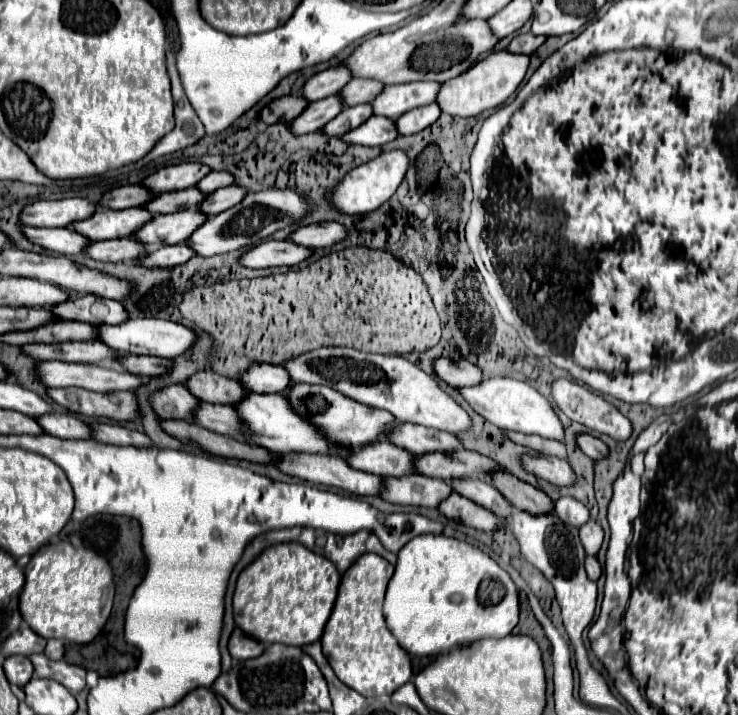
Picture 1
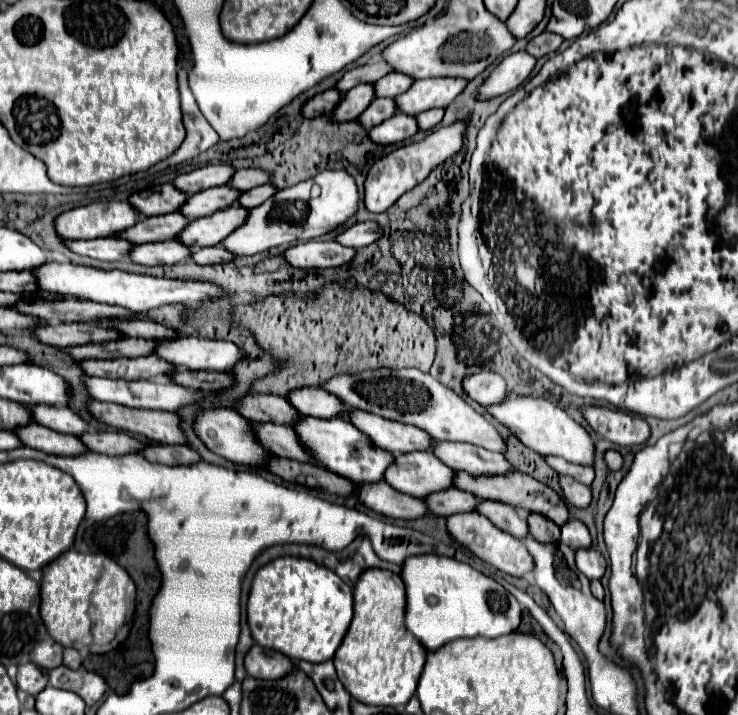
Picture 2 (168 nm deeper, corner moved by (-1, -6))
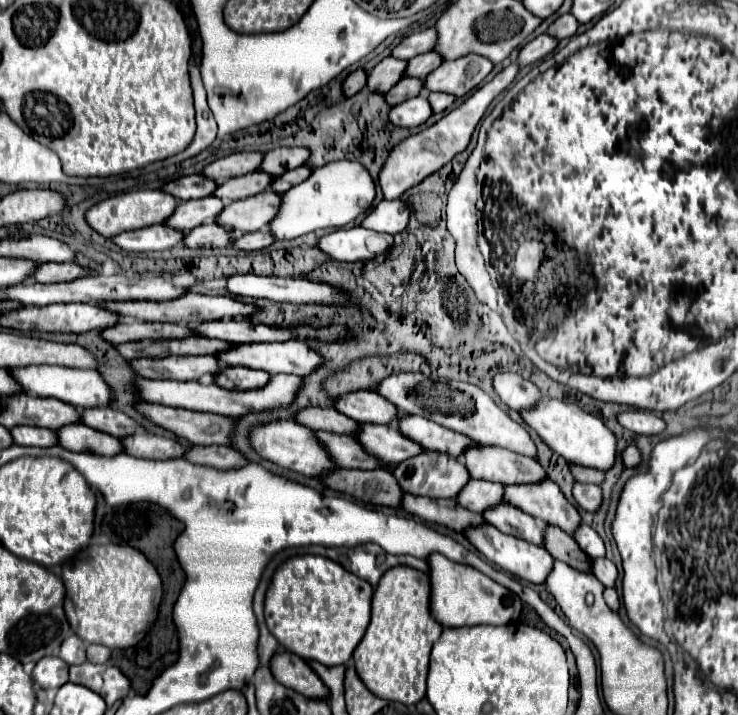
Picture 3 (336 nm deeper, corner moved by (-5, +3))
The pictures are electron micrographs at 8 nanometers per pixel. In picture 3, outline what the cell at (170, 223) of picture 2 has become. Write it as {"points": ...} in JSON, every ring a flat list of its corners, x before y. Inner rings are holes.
{"points":[[203,197,197,201,179,201,179,207,175,207,171,219,165,219,163,225,187,233,201,223,213,221,213,217,221,213,221,209,223,201,215,197]]}

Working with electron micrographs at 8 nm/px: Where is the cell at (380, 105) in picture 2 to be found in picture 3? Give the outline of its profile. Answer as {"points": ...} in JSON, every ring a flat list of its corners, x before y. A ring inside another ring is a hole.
{"points":[[403,77,399,83,395,83,395,87,391,87,391,91,385,93,385,101,389,103,389,107,395,107,411,97,417,97,421,91,423,91,423,79]]}

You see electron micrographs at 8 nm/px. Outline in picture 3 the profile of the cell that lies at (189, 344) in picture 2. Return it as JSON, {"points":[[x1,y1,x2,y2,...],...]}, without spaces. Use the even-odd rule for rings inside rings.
{"points":[[287,341,287,343,243,343,231,345,231,351,219,351,215,355,219,359,219,367,251,367,261,369,271,375,275,373,291,373,291,375,309,375,323,359,311,351,303,341]]}

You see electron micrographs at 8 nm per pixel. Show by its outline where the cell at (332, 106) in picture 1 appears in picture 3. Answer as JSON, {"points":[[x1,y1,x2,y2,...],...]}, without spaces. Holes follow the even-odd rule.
{"points":[[385,57,383,61,379,61,369,73,367,73,367,87,369,91,379,91,379,93,387,93,401,77,405,71,407,61,399,61,393,57]]}

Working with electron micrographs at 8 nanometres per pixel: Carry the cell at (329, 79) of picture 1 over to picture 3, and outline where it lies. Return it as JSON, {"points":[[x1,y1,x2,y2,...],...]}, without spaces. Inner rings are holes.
{"points":[[427,29,427,31,421,31,421,33,413,33,413,35,407,35,407,37,401,39,401,43,391,51,391,57,413,59,415,55,431,51,433,43,435,43,435,31,433,29]]}

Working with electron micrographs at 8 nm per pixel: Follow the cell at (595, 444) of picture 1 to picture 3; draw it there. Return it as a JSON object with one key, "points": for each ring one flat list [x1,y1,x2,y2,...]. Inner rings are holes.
{"points":[[629,445,625,451,623,451,623,463,625,463,625,467,637,467,639,463,641,463,641,453,639,453,639,449,635,447,635,445]]}

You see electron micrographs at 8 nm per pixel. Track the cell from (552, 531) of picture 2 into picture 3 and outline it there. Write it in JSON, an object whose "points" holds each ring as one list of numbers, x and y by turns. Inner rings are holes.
{"points":[[547,525,545,527,545,541,543,547,559,561,579,569,579,571,591,571,591,559,579,549,579,545,575,543,575,539,571,535,567,535,563,529,555,527,555,525]]}

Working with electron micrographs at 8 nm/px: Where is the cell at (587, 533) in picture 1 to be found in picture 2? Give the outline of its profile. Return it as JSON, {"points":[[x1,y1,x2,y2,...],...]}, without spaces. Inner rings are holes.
{"points":[[589,548,589,550,583,550,583,552,577,552,577,568,589,580,601,580,607,564,605,564,605,558,595,548]]}

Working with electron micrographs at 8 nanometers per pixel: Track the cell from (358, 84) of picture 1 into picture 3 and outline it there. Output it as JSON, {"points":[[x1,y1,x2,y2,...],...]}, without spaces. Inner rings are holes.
{"points":[[435,51,423,53,423,55,417,55,415,59,409,59,409,61,407,61,407,71,405,71,405,75,407,75,407,77,425,79,425,77,427,77,433,69,437,69,441,63,443,63,443,59,441,59]]}

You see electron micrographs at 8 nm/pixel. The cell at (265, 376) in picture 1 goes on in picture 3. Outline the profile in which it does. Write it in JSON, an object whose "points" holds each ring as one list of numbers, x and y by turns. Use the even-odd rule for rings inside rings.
{"points":[[351,391,335,399,333,407,343,411,343,415,355,419,357,423,393,423,397,407,387,399,375,395,373,391]]}

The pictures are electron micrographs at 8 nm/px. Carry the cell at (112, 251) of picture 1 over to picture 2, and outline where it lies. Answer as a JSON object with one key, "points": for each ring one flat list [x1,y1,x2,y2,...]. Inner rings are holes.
{"points":[[167,240,167,242,153,242,153,244,139,244,131,250,129,260,145,266,157,266,157,264,177,264,181,260,187,260,191,256,191,250,181,240]]}

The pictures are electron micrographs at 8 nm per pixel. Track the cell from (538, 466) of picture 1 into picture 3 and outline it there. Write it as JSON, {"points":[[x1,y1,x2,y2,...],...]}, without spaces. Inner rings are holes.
{"points":[[575,483,573,485,573,497,575,501,585,509,585,511,597,511,601,505,601,487,595,485,585,485,585,483]]}

